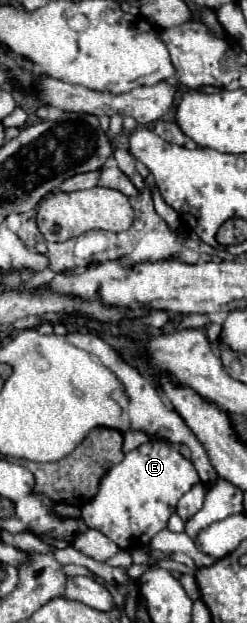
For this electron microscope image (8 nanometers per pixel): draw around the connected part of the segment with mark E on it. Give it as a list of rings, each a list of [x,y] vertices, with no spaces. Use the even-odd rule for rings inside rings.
[[[152,440],[128,452],[124,460],[108,470],[100,482],[98,494],[82,508],[82,520],[114,540],[120,548],[146,546],[154,534],[166,528],[168,518],[176,512],[178,500],[200,478],[190,460],[186,460],[170,442]]]

